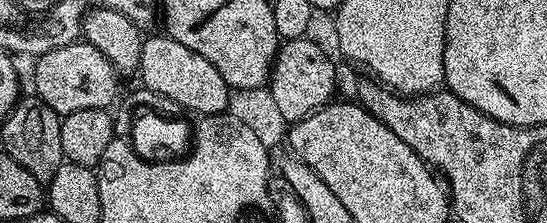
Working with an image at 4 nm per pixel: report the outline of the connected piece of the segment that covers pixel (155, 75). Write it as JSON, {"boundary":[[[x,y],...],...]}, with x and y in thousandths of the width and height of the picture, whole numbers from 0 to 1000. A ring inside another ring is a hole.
{"boundary":[[[302,148],[263,170],[250,336],[261,350],[260,386],[267,404],[324,453],[336,502],[358,498],[364,525],[410,511],[417,493],[415,457],[426,439],[411,345],[367,238],[346,220],[346,202],[331,202],[331,184],[316,184]]]}

